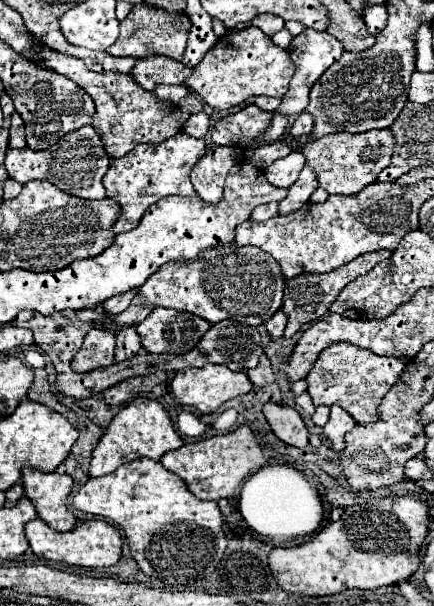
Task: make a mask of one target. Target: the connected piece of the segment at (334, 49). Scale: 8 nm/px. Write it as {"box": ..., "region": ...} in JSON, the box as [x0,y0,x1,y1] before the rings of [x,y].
{"box":[277,30,343,116],"region":[[[303,30],[303,34],[295,36],[291,40],[291,46],[289,46],[289,56],[295,64],[295,76],[291,78],[291,84],[289,84],[289,92],[283,96],[283,102],[281,102],[281,108],[277,110],[279,114],[285,114],[285,116],[291,116],[291,114],[301,114],[307,104],[309,104],[309,90],[311,86],[317,82],[317,78],[333,64],[341,58],[343,54],[343,46],[337,38],[333,38],[331,34],[327,32],[317,32],[317,30]]]}

